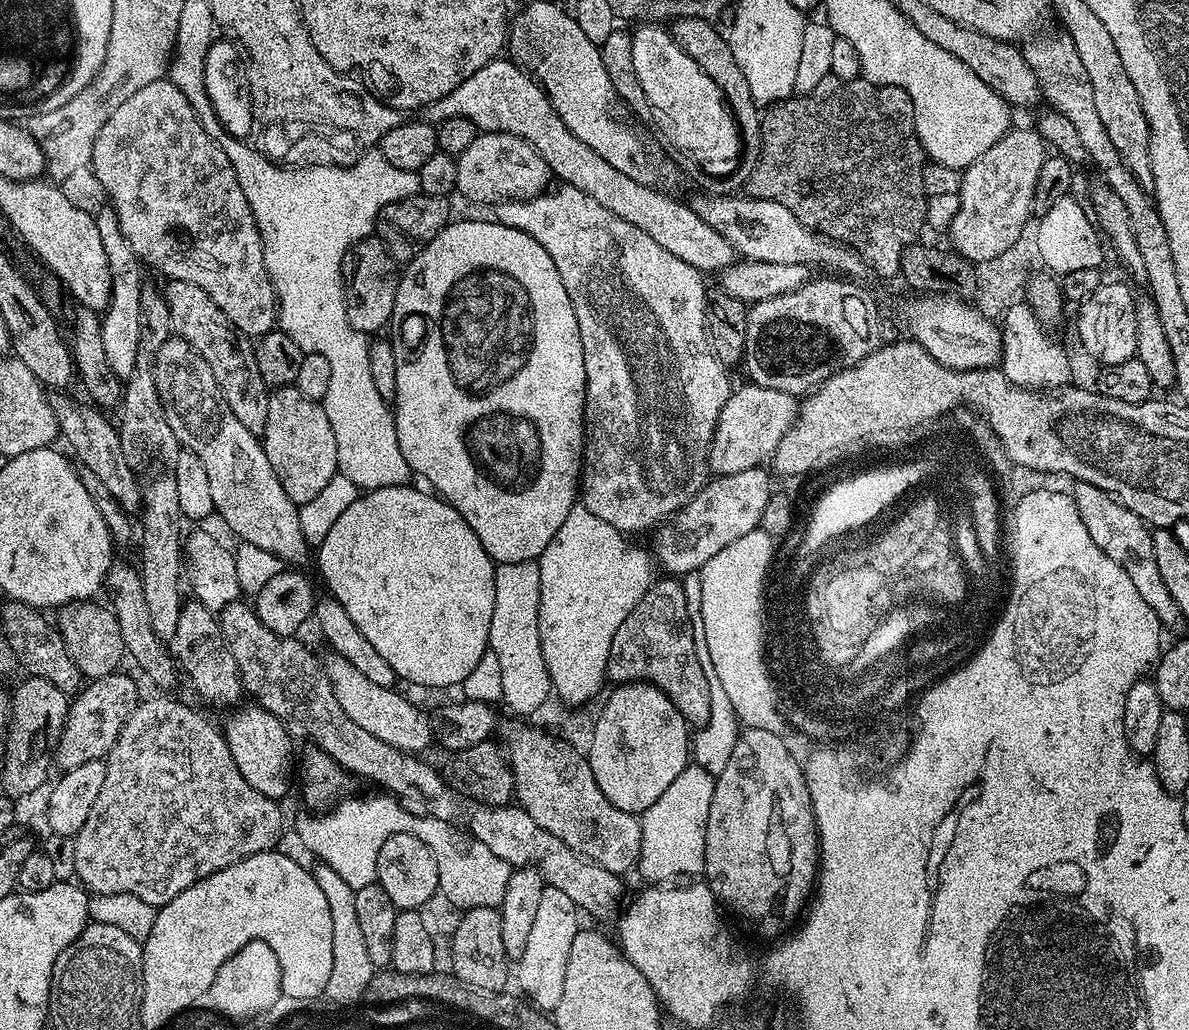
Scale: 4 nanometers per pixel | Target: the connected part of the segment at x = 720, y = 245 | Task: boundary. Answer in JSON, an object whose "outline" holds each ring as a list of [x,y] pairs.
{"outline":[[[497,58],[482,66],[482,70],[470,74],[462,86],[423,109],[422,116],[429,122],[461,116],[474,122],[480,132],[505,132],[528,140],[530,146],[542,154],[557,181],[560,179],[567,187],[582,194],[590,194],[594,202],[606,206],[610,214],[618,214],[618,218],[630,222],[630,226],[638,226],[638,230],[650,234],[658,246],[670,250],[674,258],[682,258],[686,266],[694,266],[702,274],[719,274],[733,263],[734,253],[730,242],[726,242],[726,238],[722,238],[714,226],[706,226],[706,222],[698,218],[691,203],[684,201],[683,204],[675,200],[675,195],[662,192],[659,188],[642,186],[634,182],[634,178],[626,178],[626,174],[614,170],[606,158],[590,150],[586,142],[576,138],[566,128],[548,101],[547,92],[511,59]]]}

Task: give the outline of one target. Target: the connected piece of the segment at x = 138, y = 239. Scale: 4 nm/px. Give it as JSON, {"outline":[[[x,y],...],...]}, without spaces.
{"outline":[[[171,79],[142,86],[138,94],[126,98],[126,102],[110,114],[106,126],[102,126],[98,138],[94,138],[90,167],[116,211],[126,242],[130,242],[130,248],[141,262],[168,280],[202,286],[202,290],[214,298],[218,310],[226,314],[228,323],[249,338],[259,338],[277,327],[276,291],[268,277],[262,238],[250,202],[246,202],[246,194],[242,194],[242,186],[238,186],[238,174],[234,174],[226,150],[202,130],[194,106],[186,102],[186,94],[182,94]]]}

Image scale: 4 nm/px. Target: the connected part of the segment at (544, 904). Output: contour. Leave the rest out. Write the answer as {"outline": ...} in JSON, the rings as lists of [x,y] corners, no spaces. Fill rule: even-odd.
{"outline":[[[545,886],[542,899],[538,902],[534,926],[531,927],[526,942],[526,950],[522,950],[514,964],[514,980],[520,983],[519,991],[532,992],[544,1007],[551,1007],[559,999],[564,967],[570,956],[569,941],[574,941],[576,933],[582,928],[579,918],[581,919],[576,904],[570,902],[570,898],[562,894],[562,890]]]}

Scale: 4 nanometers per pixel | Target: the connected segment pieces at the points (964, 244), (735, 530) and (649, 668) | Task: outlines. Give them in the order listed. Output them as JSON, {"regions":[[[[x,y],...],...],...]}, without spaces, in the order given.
{"regions":[[[[1013,127],[1006,133],[1001,140],[994,142],[986,154],[982,154],[969,168],[963,169],[962,179],[960,181],[960,205],[958,214],[954,214],[954,222],[946,230],[946,236],[949,236],[951,247],[960,256],[965,256],[967,260],[979,262],[998,258],[1029,227],[1028,215],[1033,215],[1032,199],[1038,186],[1038,170],[1042,170],[1042,162],[1046,155],[1046,143],[1040,137],[1036,130],[1031,127],[1016,128]]],[[[761,466],[709,479],[694,499],[686,502],[686,506],[679,508],[675,516],[665,520],[651,533],[650,552],[655,563],[659,567],[661,564],[668,571],[665,573],[676,578],[684,578],[687,572],[699,573],[702,565],[710,562],[718,550],[760,527],[762,510],[766,510],[766,502],[770,502],[774,495],[767,471],[767,467]]],[[[657,579],[649,586],[631,616],[618,626],[618,634],[614,634],[614,642],[610,642],[607,679],[616,686],[637,682],[652,684],[678,706],[689,725],[699,726],[711,721],[714,715],[712,692],[708,689],[710,676],[698,651],[698,636],[694,631],[694,608],[688,605],[688,596],[679,579],[664,579],[668,580]]]]}

